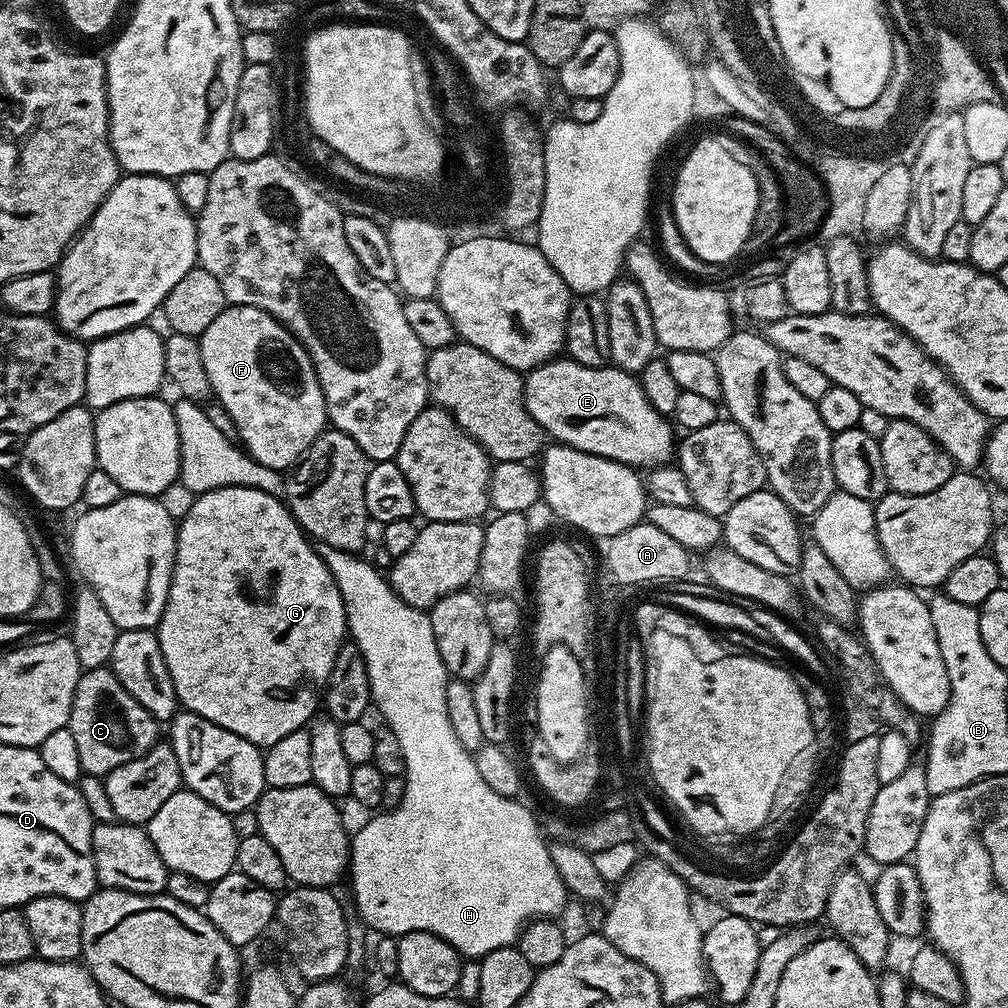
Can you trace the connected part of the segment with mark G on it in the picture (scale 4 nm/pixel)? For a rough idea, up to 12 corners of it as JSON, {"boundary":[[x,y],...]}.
{"boundary":[[199,493],[158,625],[176,699],[266,750],[342,594],[280,496]]}

